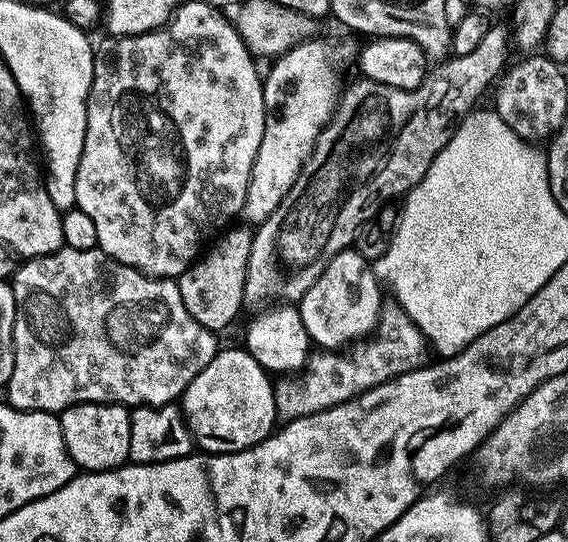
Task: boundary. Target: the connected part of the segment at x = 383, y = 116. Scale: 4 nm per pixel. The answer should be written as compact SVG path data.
M495 25L488 26L485 38L478 43L477 49L472 49L464 55L451 55L436 62L428 70L427 76L421 81L421 85L417 85L415 89L397 89L362 77L356 77L348 87L346 84L342 88L335 105L334 114L328 120L325 129L317 137L313 153L307 159L307 164L301 169L297 181L293 181L293 189L289 189L289 193L285 193L281 205L277 205L275 212L265 222L258 224L257 230L252 234L252 247L249 248L248 267L245 269L244 281L243 307L247 311L249 309L253 311L251 313L264 313L276 305L298 304L299 300L305 297L305 293L309 293L309 285L313 285L313 281L317 281L317 277L321 277L321 273L325 273L325 265L329 265L329 261L333 261L333 257L337 257L337 253L348 250L354 244L355 235L361 229L361 225L365 225L365 221L372 219L383 206L395 201L395 198L398 200L400 197L406 196L407 192L412 191L418 185L421 177L425 177L429 165L433 165L433 157L437 157L437 153L441 153L441 149L445 149L445 145L451 140L451 135L459 126L459 122L470 111L476 110L477 103L475 101L486 91L489 83L494 84L500 78L504 67L508 64L507 43L509 47L509 35L504 28L503 31Z

